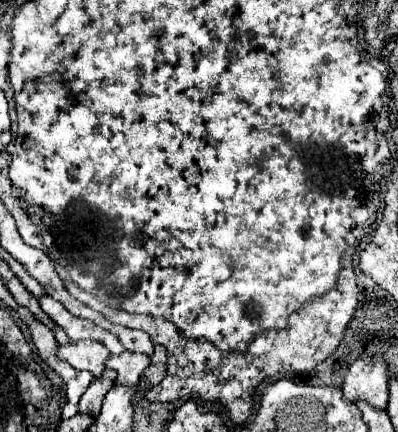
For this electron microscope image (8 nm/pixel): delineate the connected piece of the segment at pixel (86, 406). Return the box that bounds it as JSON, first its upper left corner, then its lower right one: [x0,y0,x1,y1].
[79,370,117,416]

